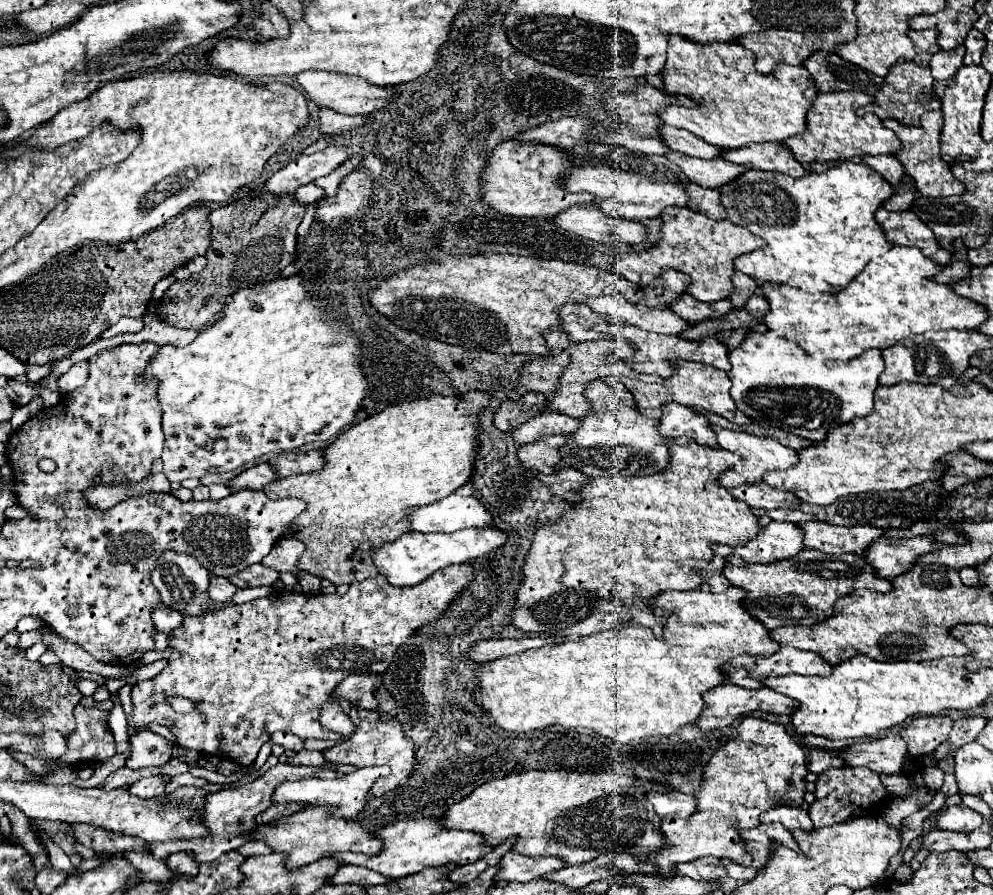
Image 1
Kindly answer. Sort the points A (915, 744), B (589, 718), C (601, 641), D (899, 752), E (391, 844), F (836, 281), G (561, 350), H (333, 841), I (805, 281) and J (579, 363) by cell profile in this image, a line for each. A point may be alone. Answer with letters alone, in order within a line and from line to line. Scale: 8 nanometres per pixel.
A
B C
D
E
F I
G
H
J

